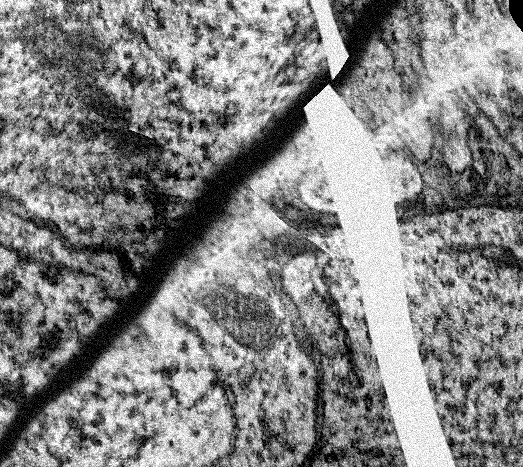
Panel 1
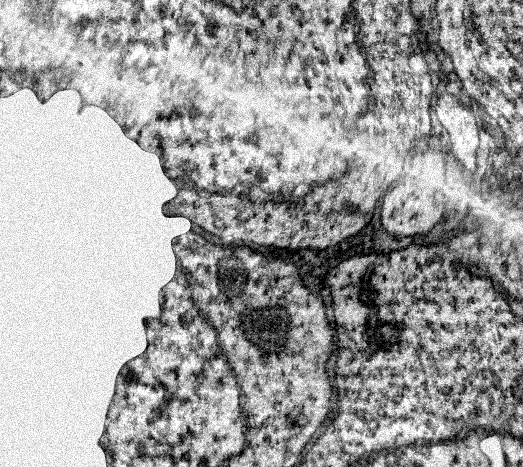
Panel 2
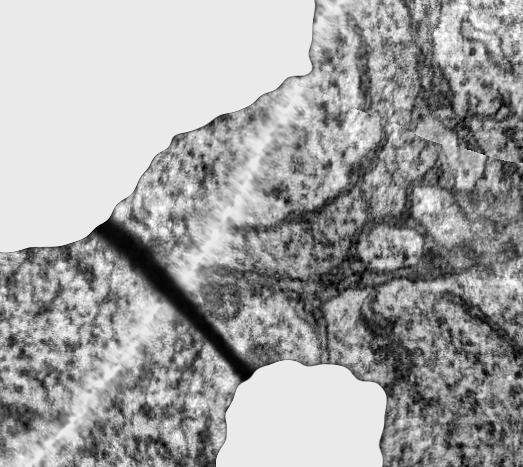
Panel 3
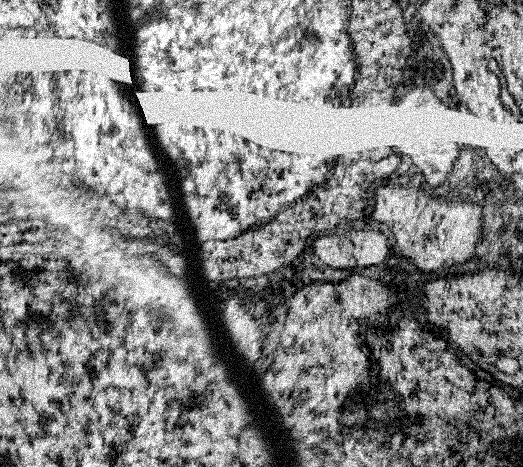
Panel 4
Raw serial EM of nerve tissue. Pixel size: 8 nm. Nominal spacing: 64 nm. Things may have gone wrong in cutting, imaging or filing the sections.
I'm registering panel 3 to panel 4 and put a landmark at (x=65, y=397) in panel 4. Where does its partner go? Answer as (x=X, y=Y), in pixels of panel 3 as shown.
(x=71, y=358)

